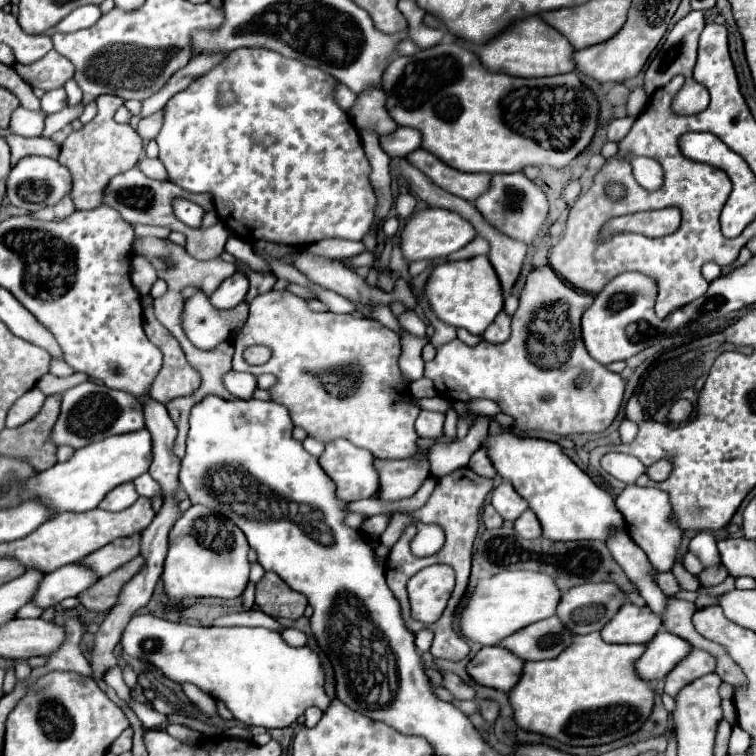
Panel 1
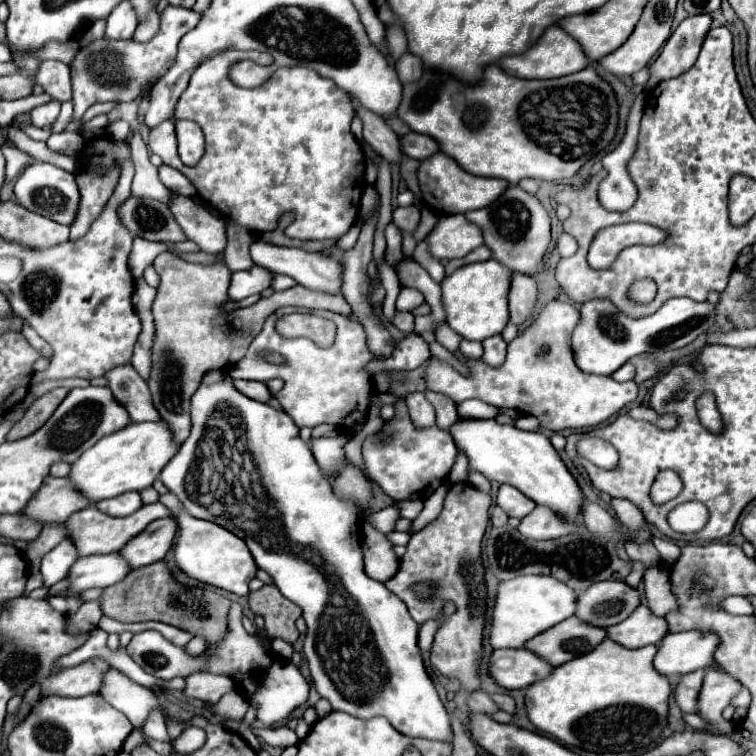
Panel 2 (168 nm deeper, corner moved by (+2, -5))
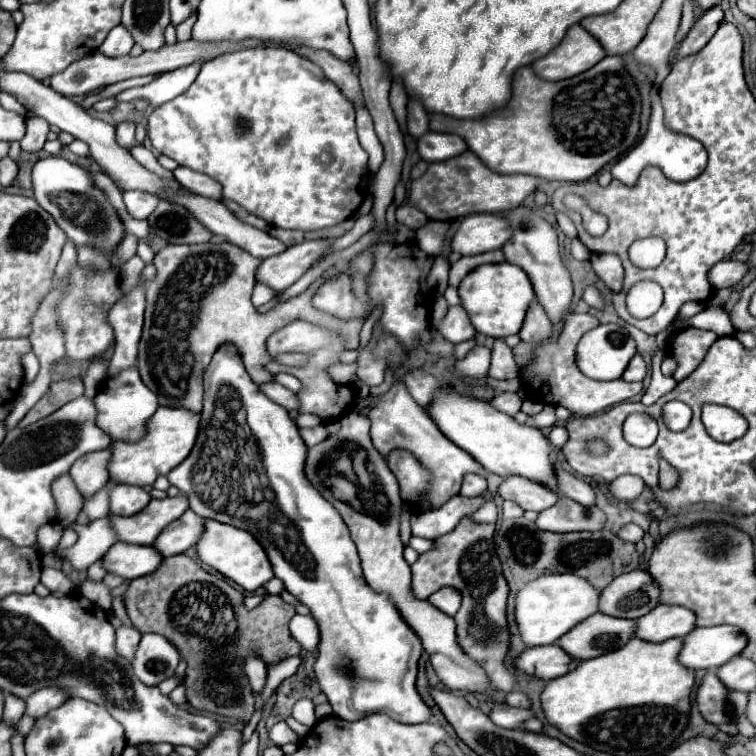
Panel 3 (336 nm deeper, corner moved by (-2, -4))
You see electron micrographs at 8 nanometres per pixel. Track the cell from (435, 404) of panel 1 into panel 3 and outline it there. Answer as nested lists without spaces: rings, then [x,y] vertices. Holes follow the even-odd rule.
[[[350,411],[340,421],[342,427],[336,433],[330,433],[314,447],[308,447],[304,475],[310,485],[336,507],[348,525],[350,537],[356,543],[362,561],[366,583],[376,593],[390,597],[406,625],[422,641],[422,647],[430,655],[430,663],[436,675],[448,689],[484,695],[488,703],[504,703],[504,693],[490,685],[486,671],[458,645],[454,619],[432,607],[428,601],[418,601],[412,593],[412,573],[410,565],[402,557],[404,545],[400,541],[400,515],[404,501],[400,499],[400,487],[394,473],[388,469],[386,459],[372,445],[370,421],[356,411]]]

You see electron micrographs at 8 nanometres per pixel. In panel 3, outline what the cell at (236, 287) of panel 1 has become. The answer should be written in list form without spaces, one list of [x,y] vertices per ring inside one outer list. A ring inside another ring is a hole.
[[[314,239],[292,245],[284,253],[264,259],[256,277],[258,281],[270,285],[272,289],[284,291],[292,283],[296,283],[328,249],[330,249],[328,239]]]

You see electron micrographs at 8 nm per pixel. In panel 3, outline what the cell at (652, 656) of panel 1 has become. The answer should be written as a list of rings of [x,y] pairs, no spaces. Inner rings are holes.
[[[734,625],[718,627],[696,627],[688,637],[684,637],[684,649],[680,651],[680,663],[688,669],[718,669],[732,657],[738,657],[748,645],[748,637]]]

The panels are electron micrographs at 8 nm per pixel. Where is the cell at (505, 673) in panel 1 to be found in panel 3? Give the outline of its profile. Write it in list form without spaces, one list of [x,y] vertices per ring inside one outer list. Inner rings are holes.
[[[542,645],[526,649],[518,661],[516,667],[528,675],[534,675],[538,679],[550,681],[556,677],[562,677],[578,667],[578,659],[572,659],[564,649],[558,645]]]

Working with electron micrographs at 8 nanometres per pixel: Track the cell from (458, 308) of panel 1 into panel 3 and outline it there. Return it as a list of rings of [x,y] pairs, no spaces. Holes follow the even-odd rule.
[[[492,263],[474,269],[464,277],[464,281],[458,287],[458,293],[462,297],[462,307],[468,311],[476,331],[496,339],[518,333],[524,325],[524,317],[530,303],[536,301],[534,287],[526,271],[512,263]]]

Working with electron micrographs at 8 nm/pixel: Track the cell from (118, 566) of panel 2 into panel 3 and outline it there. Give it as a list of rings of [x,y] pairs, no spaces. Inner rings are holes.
[[[118,541],[104,555],[104,567],[124,579],[136,579],[154,573],[162,565],[162,553],[152,545],[132,545]]]

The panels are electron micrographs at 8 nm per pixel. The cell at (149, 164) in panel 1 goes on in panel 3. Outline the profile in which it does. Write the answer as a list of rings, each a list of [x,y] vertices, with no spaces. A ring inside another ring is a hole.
[[[178,167],[174,171],[174,177],[194,193],[200,193],[200,195],[212,197],[212,199],[222,199],[222,185],[204,173],[192,171],[188,167]]]

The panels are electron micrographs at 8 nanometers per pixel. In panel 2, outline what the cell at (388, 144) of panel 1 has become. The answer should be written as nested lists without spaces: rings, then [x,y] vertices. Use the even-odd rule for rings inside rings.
[[[408,132],[406,136],[402,136],[402,150],[408,158],[424,160],[438,152],[438,144],[430,136],[424,136],[418,132]]]

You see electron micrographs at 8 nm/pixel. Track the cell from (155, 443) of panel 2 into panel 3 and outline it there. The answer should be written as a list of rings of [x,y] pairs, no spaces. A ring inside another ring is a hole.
[[[158,407],[158,411],[148,421],[146,437],[140,439],[140,443],[116,441],[112,445],[110,477],[116,479],[118,483],[128,483],[136,487],[152,485],[158,475],[168,475],[190,455],[198,435],[198,423],[200,423],[200,413],[192,413],[188,409]]]

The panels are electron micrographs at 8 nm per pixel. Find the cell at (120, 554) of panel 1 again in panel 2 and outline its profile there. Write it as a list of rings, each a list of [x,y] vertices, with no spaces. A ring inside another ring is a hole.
[[[174,518],[154,520],[142,530],[142,534],[134,536],[118,554],[128,562],[130,568],[140,568],[146,564],[154,564],[166,556],[172,546],[176,534]]]

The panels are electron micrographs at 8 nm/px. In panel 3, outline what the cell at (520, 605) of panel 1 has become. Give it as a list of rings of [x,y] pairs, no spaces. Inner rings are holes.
[[[572,573],[544,575],[536,581],[530,581],[516,595],[516,619],[522,639],[532,647],[556,643],[572,627],[598,613],[598,597],[600,591],[596,591],[586,579],[580,579]]]

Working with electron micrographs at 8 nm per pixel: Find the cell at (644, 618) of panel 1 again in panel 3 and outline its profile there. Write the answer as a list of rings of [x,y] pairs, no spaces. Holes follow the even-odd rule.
[[[658,605],[652,613],[640,617],[640,621],[636,621],[636,637],[644,639],[644,641],[660,643],[660,641],[666,641],[672,637],[686,637],[694,627],[696,627],[694,611],[680,607],[680,605]]]

